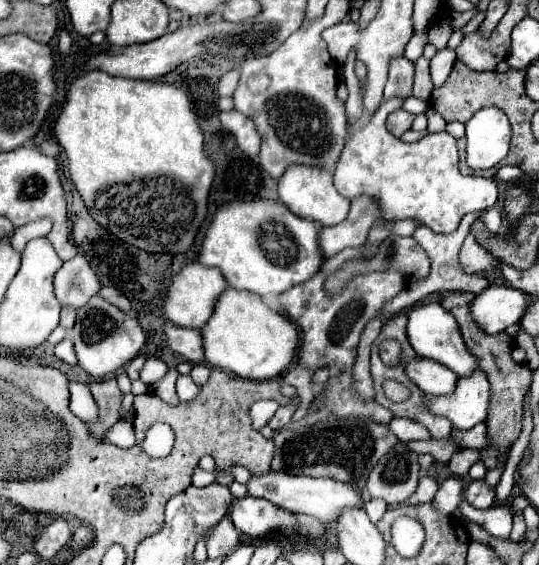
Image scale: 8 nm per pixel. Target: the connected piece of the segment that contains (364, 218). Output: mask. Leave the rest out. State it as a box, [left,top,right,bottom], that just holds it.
[319,197,379,257]

